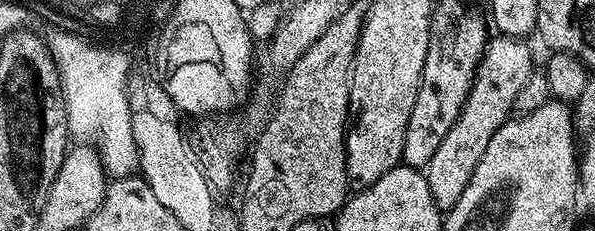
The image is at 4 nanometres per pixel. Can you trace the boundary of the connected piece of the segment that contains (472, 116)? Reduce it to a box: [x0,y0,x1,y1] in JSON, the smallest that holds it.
[426,35,534,211]

